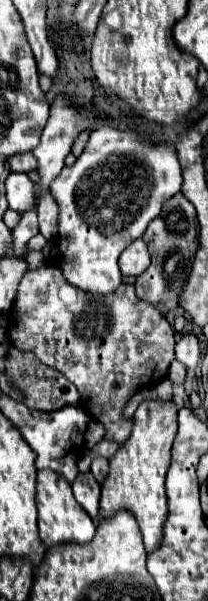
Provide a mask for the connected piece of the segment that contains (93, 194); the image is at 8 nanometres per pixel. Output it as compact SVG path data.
M115 128L93 130L83 154L73 166L65 166L61 174L51 182L51 196L59 206L59 234L57 246L57 268L63 272L69 284L91 292L91 294L113 294L121 284L121 270L117 264L119 254L137 238L141 238L153 218L161 214L163 204L181 190L181 166L177 152L163 144L149 144L139 140L133 132L121 132Z

